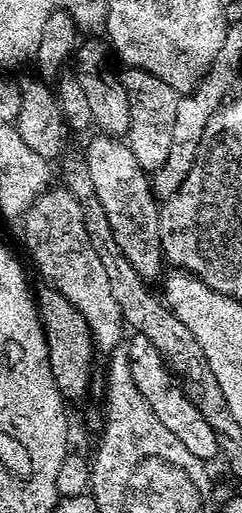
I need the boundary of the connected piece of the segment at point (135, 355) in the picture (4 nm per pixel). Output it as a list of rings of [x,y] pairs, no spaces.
[[[133,339],[135,341],[127,345],[129,354],[131,378],[133,378],[135,387],[142,393],[143,399],[149,405],[150,411],[159,423],[163,423],[163,427],[167,427],[167,431],[171,433],[184,445],[194,460],[200,463],[209,463],[214,456],[218,456],[218,434],[213,432],[203,419],[203,415],[199,413],[195,406],[186,397],[186,394],[180,389],[177,390],[173,386],[174,376],[165,364],[160,351],[158,351],[151,342],[144,339]]]

